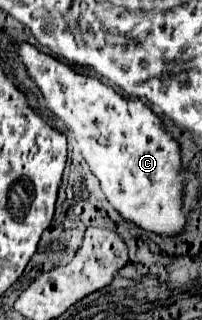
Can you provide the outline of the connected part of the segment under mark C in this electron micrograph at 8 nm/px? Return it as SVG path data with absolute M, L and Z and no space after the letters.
M18 42L18 58L26 66L28 76L40 88L46 106L52 114L62 120L62 124L74 134L78 148L88 162L92 174L100 180L100 186L108 198L108 202L126 218L138 224L144 230L174 236L184 230L186 216L182 214L182 178L180 178L180 148L178 142L162 128L160 118L140 100L122 98L110 86L102 84L92 76L84 76L74 72L64 62L56 60L50 54L44 54L30 46L28 42Z

